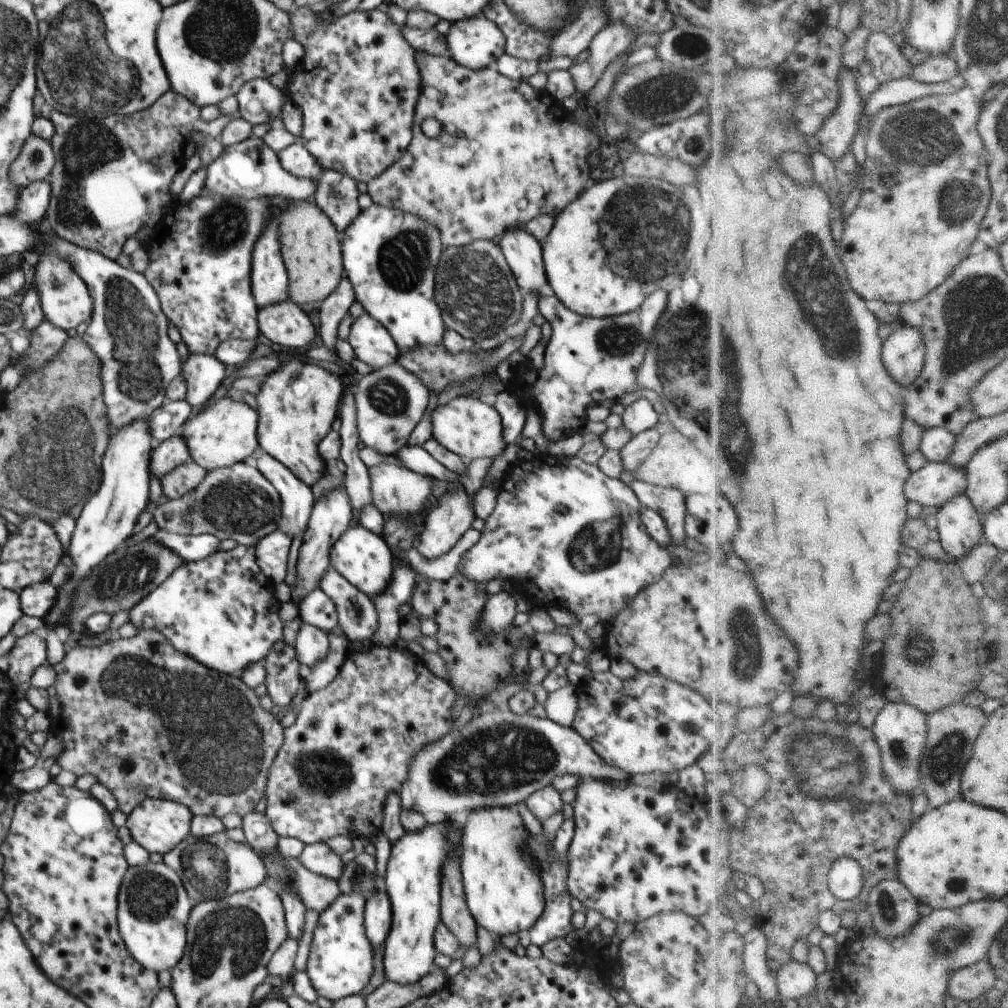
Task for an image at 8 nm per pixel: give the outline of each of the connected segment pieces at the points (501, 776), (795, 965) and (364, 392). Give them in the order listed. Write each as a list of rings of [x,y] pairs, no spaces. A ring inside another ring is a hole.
[[[509,704],[496,708],[491,713],[474,716],[460,732],[451,730],[439,741],[430,743],[415,755],[409,766],[409,777],[399,790],[401,807],[418,811],[428,823],[439,823],[448,820],[452,812],[468,809],[490,807],[506,807],[525,802],[533,793],[545,789],[554,779],[572,775],[580,781],[602,779],[603,781],[622,782],[629,780],[629,774],[599,757],[581,734],[572,727],[559,725],[548,718],[534,715],[516,714],[510,710]]]
[[[792,961],[778,972],[779,989],[785,1000],[820,995],[818,990],[818,973],[808,963]]]
[[[398,362],[373,370],[355,385],[354,392],[359,439],[384,456],[396,455],[406,446],[430,402],[429,388]]]

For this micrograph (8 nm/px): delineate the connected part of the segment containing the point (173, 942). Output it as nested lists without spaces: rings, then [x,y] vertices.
[[[148,861],[145,865],[128,867],[122,879],[117,898],[117,925],[127,951],[145,969],[156,974],[171,970],[184,956],[187,943],[187,922],[195,902],[189,897],[182,879],[166,863]]]

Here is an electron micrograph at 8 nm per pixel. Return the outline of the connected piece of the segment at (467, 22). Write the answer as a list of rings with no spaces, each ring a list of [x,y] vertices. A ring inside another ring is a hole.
[[[483,14],[451,23],[446,38],[448,56],[472,70],[493,65],[505,53],[505,34]]]

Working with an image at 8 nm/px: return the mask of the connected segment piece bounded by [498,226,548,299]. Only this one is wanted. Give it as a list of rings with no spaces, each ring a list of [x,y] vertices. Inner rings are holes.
[[[516,226],[505,232],[498,245],[501,246],[506,262],[522,292],[536,295],[538,299],[545,294],[548,282],[542,244],[528,234],[524,227]]]

